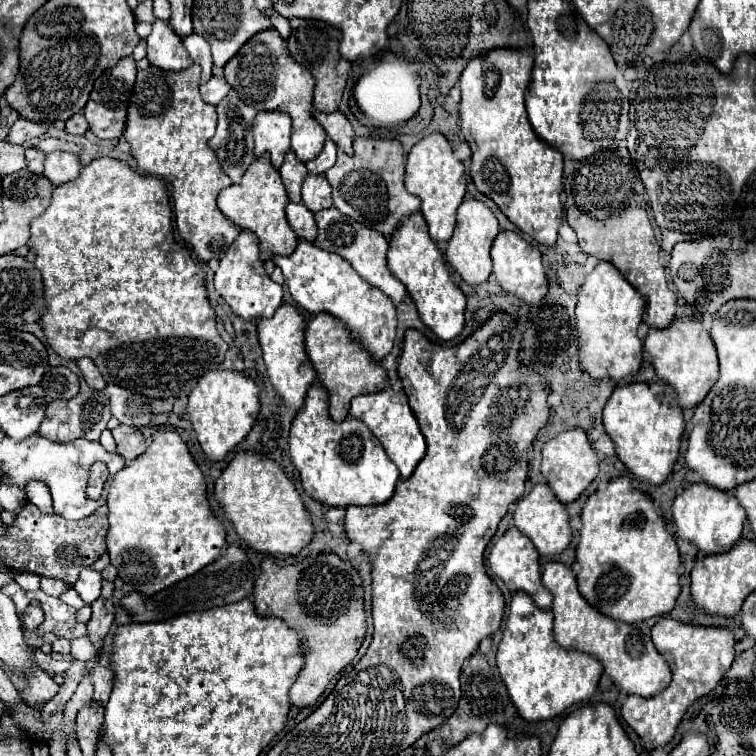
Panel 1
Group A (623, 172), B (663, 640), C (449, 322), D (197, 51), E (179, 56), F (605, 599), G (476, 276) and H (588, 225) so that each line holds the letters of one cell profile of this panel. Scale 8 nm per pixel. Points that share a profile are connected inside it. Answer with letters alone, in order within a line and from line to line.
A H
B
C
D
E
F
G

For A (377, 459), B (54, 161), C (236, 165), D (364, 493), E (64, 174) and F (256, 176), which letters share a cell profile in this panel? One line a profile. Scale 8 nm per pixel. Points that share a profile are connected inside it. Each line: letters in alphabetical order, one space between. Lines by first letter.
A D
B E
C
F

